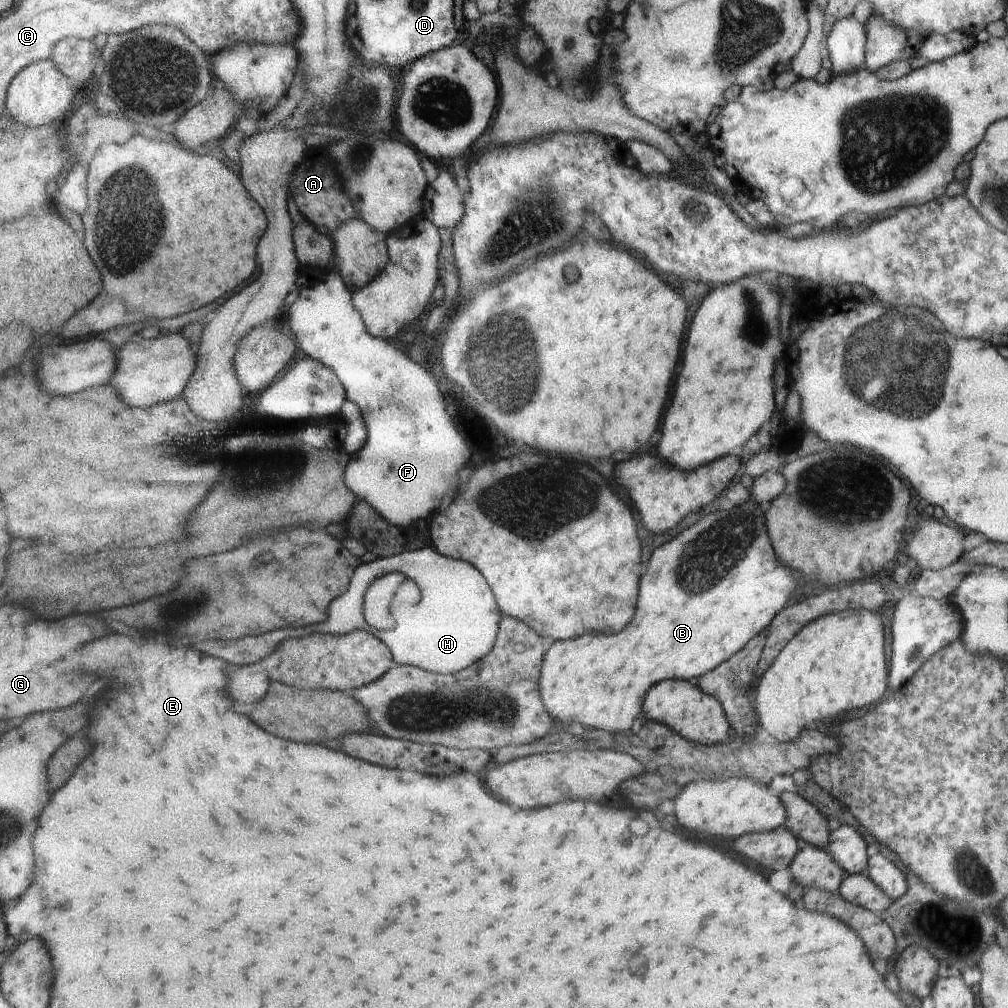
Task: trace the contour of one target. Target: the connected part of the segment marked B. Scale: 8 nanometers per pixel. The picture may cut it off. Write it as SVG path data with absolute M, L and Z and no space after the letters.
M753 497L747 498L743 505L732 507L728 511L712 511L711 513L701 515L697 519L697 524L687 528L683 534L679 534L675 540L671 540L669 544L661 546L655 550L649 572L645 574L645 578L641 580L641 598L639 598L639 606L637 606L637 614L633 618L633 622L621 632L621 634L587 634L583 638L577 640L569 640L569 642L555 641L550 643L550 649L545 654L544 665L541 666L541 698L544 699L545 708L549 710L549 714L553 718L557 718L559 725L565 729L569 722L573 720L581 722L586 728L602 729L611 733L625 733L633 728L635 720L643 719L645 694L653 689L655 684L666 682L667 680L683 680L697 682L705 674L717 669L723 662L733 658L733 654L744 649L749 641L757 635L768 629L771 618L785 606L791 590L795 588L795 580L791 576L791 572L781 566L769 546L767 540L767 528L765 523L766 507L757 504Z

